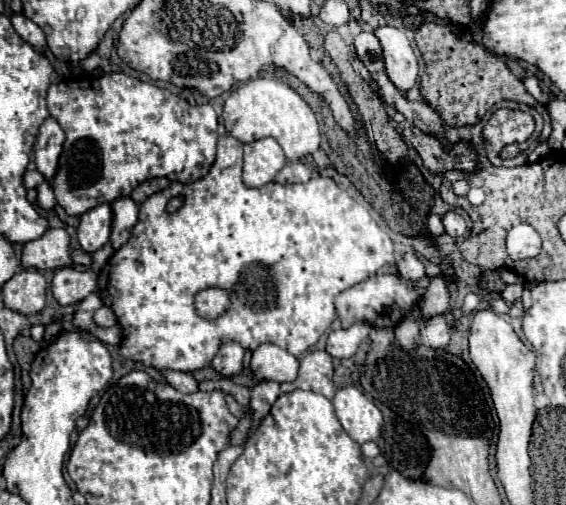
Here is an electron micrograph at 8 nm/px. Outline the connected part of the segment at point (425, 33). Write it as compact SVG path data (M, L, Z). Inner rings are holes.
M436 22L422 24L416 30L414 40L426 64L426 74L422 74L420 78L420 92L446 124L478 124L496 102L514 100L536 108L546 118L546 130L550 130L548 110L526 92L524 84L508 70L508 66L496 54L488 52L476 42L460 38L458 34L454 34L454 30L450 30L450 26L440 26Z

